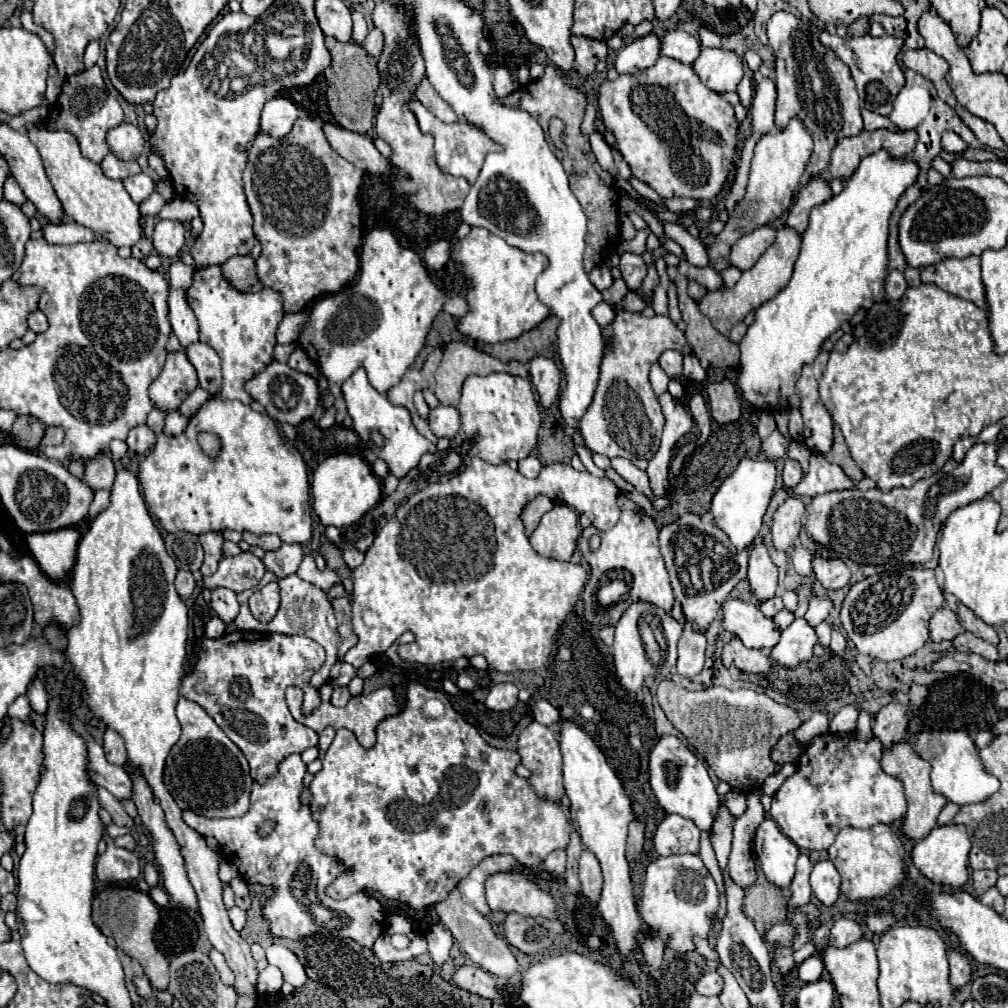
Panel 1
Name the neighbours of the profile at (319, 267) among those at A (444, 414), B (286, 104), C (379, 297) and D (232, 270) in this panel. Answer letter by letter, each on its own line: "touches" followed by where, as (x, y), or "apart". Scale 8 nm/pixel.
A: apart
B: touches (282, 135)
C: touches (351, 282)
D: touches (257, 274)

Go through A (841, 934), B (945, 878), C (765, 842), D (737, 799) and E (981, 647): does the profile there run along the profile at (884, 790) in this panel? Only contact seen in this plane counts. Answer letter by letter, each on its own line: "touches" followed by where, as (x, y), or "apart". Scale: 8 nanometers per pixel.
A: apart
B: apart
C: touches (783, 832)
D: apart
E: apart

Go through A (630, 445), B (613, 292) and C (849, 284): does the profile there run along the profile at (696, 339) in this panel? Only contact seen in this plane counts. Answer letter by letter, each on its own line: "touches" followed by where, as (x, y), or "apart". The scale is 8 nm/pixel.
A: touches (688, 342)
B: apart
C: touches (739, 356)

